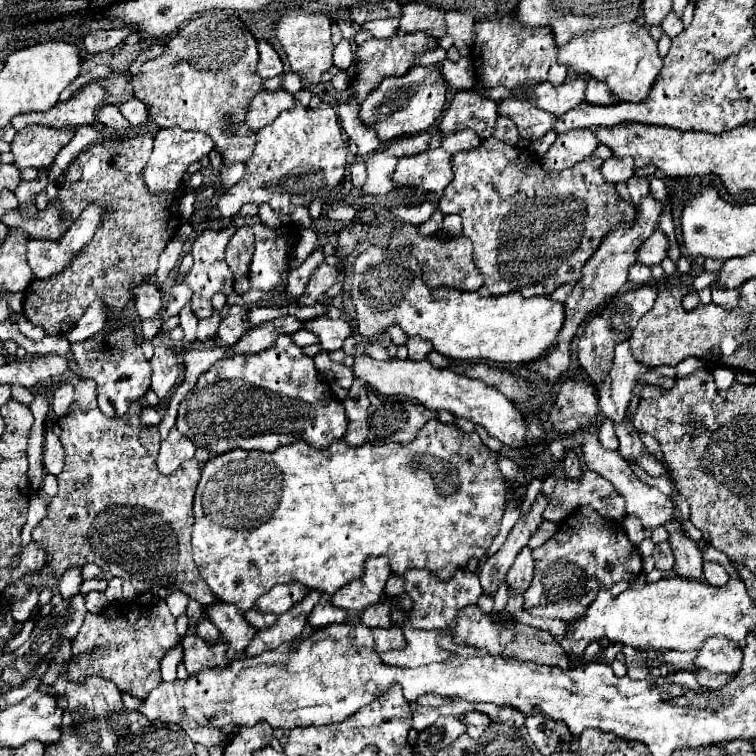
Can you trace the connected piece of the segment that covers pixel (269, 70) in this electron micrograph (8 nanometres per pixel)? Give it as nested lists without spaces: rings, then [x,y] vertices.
[[[266,41],[258,43],[258,53],[260,53],[260,63],[258,63],[258,75],[262,75],[264,79],[276,77],[280,73],[284,73],[282,67],[282,59],[280,55],[274,51],[274,47]]]

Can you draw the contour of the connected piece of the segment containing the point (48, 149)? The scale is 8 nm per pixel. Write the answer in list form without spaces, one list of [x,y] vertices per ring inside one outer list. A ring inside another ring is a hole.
[[[28,127],[16,133],[14,141],[10,143],[14,155],[14,167],[18,171],[34,167],[44,169],[48,167],[60,147],[70,141],[74,127],[70,129],[50,129],[50,127]]]

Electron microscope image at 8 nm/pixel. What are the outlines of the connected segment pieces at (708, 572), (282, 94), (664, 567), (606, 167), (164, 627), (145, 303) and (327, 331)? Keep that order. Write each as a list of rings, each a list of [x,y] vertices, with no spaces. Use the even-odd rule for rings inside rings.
[[[708,561],[708,563],[704,563],[704,579],[706,579],[710,585],[720,587],[720,585],[726,585],[726,581],[728,581],[730,577],[728,577],[728,573],[726,573],[718,563]]]
[[[280,89],[280,91],[262,91],[262,95],[254,97],[250,103],[250,113],[248,113],[248,123],[254,129],[262,129],[270,125],[282,111],[288,111],[294,107],[294,95]]]
[[[658,543],[654,553],[652,553],[652,559],[656,561],[656,569],[660,571],[672,571],[672,565],[674,565],[674,557],[672,557],[672,551],[668,547],[668,543]]]
[[[608,159],[602,163],[600,173],[604,177],[604,181],[608,183],[620,183],[626,181],[634,175],[634,161],[632,159]]]
[[[164,601],[158,607],[140,603],[114,603],[102,613],[86,613],[80,633],[72,643],[74,651],[78,651],[78,661],[68,667],[68,675],[72,679],[88,675],[106,677],[114,681],[122,691],[144,699],[162,681],[160,661],[176,643],[178,633],[174,625],[174,615]],[[82,649],[88,649],[90,655],[80,655]]]
[[[142,283],[140,287],[132,289],[132,297],[136,301],[136,311],[140,319],[152,319],[162,307],[162,291],[156,285]]]
[[[308,319],[304,321],[304,329],[316,333],[320,337],[320,345],[324,351],[332,353],[342,347],[342,341],[352,333],[352,327],[344,319]]]

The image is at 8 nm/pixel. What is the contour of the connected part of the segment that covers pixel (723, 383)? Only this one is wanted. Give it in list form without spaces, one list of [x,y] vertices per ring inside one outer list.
[[[728,367],[714,369],[714,383],[718,389],[728,389],[732,385],[732,379],[734,379],[734,371],[730,371]]]

